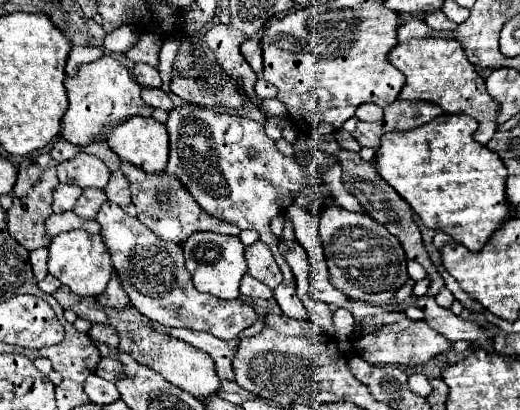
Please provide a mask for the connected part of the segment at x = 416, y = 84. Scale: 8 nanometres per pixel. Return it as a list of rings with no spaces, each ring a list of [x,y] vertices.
[[[410,39],[398,43],[390,53],[388,61],[406,75],[406,85],[400,91],[398,99],[406,101],[426,101],[440,105],[446,114],[470,115],[478,121],[478,131],[474,139],[486,145],[496,133],[496,115],[498,105],[490,99],[484,87],[484,79],[476,73],[474,65],[464,55],[464,49],[458,41],[452,39]]]

